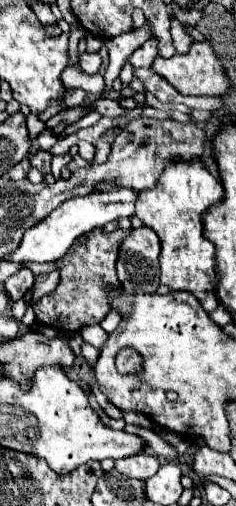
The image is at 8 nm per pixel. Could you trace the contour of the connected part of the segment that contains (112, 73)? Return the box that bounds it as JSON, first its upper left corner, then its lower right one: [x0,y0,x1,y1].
[104,22,152,86]

